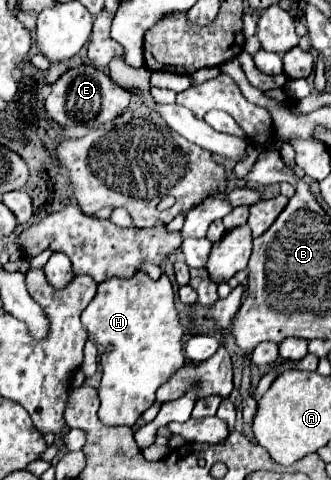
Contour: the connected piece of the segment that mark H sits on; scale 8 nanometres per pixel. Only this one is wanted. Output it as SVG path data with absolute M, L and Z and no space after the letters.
M136 273L130 279L108 279L98 285L96 297L82 313L82 325L88 329L88 339L96 343L102 363L102 383L100 383L100 409L98 417L108 427L126 425L132 427L140 419L140 415L156 401L156 389L172 377L180 365L186 363L182 341L184 327L180 325L178 313L174 309L174 291L166 273L160 275L158 281L152 281L144 273Z

